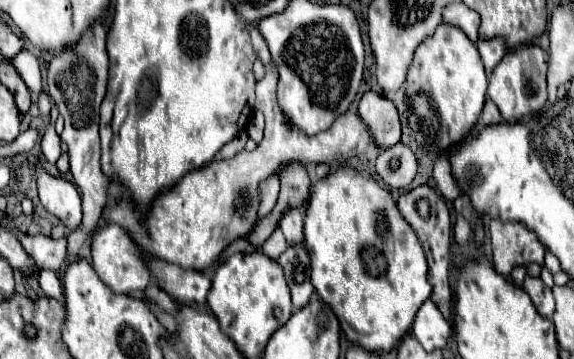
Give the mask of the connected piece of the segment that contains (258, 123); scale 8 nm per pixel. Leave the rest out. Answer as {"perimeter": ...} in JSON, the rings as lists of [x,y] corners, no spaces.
{"perimeter":[[[255,110],[248,123],[248,133],[250,133],[250,137],[252,137],[256,143],[260,143],[262,137],[264,137],[264,126],[263,114],[260,111]]]}

